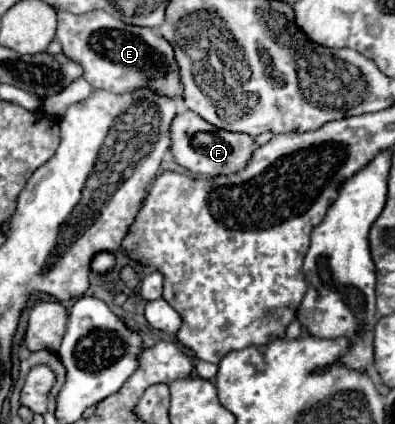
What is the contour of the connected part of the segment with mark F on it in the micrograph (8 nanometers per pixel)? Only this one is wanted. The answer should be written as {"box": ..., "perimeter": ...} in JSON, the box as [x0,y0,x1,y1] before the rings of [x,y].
{"box":[171,110,255,178],"perimeter":[[[185,110],[175,116],[171,124],[171,152],[179,166],[187,168],[189,172],[203,176],[203,178],[215,178],[223,174],[235,174],[241,172],[253,152],[255,152],[255,138],[247,136],[245,132],[227,132],[221,128],[215,128],[213,124],[207,124],[199,114]]]}

